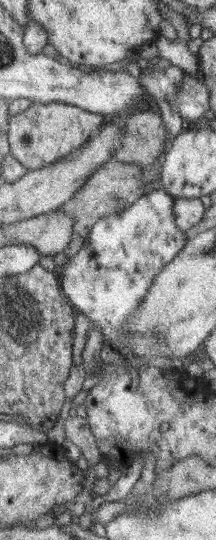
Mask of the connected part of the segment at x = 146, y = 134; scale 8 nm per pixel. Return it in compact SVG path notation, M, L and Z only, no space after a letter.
M158 109L134 112L124 123L122 146L112 157L148 169L164 153L166 137L167 130Z

